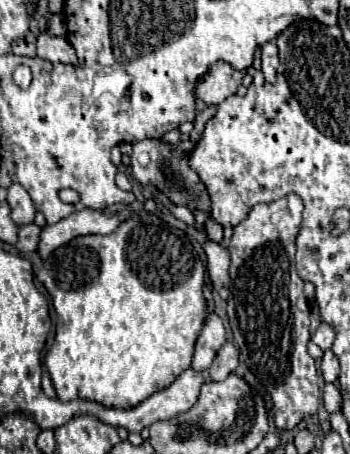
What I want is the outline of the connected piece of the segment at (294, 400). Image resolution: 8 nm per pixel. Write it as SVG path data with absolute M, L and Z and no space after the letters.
M296 195L274 203L260 203L234 227L228 247L232 255L228 319L234 343L250 373L268 391L274 425L280 431L292 431L300 421L314 415L320 403L316 363L306 349L310 341L310 307L302 293L304 281L298 277L294 265L294 241L300 219L302 201Z

